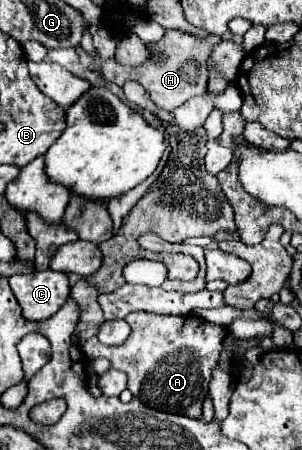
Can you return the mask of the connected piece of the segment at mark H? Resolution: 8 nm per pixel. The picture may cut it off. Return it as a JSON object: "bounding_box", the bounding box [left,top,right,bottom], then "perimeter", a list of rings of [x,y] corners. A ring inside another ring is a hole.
{"bounding_box":[74,29,222,109],"perimeter":[[[166,29],[164,37],[160,41],[148,43],[150,49],[150,57],[138,65],[138,67],[130,67],[130,65],[120,65],[116,59],[102,59],[96,51],[94,55],[90,55],[88,51],[84,51],[80,45],[74,47],[78,51],[78,57],[82,59],[82,65],[90,71],[100,71],[100,75],[116,85],[122,85],[128,79],[138,81],[150,95],[150,99],[162,107],[162,109],[176,109],[180,107],[184,101],[188,101],[190,97],[196,95],[204,95],[208,91],[208,67],[206,67],[206,59],[212,53],[212,49],[222,43],[222,37],[208,33],[206,37],[196,37],[192,33],[186,33],[182,29]],[[154,55],[162,55],[162,59],[152,59]]]}

